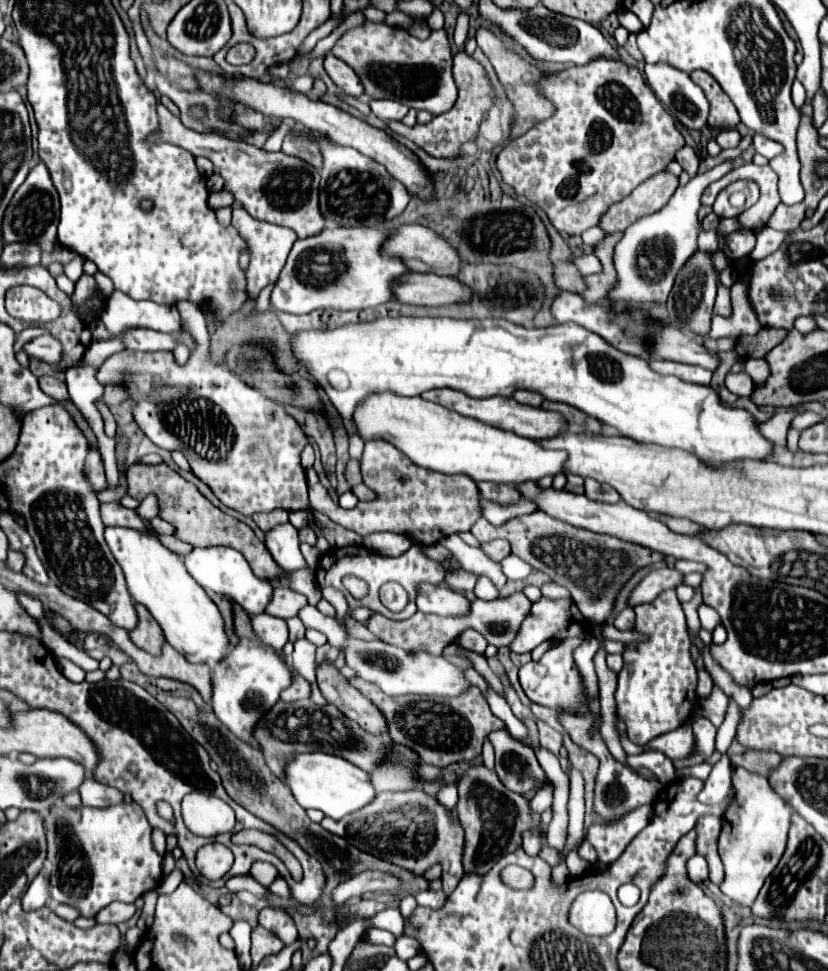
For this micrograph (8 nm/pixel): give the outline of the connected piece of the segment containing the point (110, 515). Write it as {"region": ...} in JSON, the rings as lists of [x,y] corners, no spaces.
{"region":[[[103,503],[101,505],[101,517],[103,517],[103,523],[107,527],[109,525],[123,525],[123,527],[145,531],[141,517],[135,511],[123,507],[121,503]]]}

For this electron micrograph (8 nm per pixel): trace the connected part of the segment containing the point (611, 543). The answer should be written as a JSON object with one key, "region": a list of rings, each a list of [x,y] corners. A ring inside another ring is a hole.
{"region":[[[543,511],[511,519],[501,527],[491,525],[487,519],[479,519],[473,525],[471,533],[481,543],[507,539],[511,543],[513,555],[517,555],[531,567],[547,573],[555,583],[569,589],[579,611],[589,619],[591,625],[605,623],[613,615],[617,593],[633,577],[633,573],[643,569],[645,565],[653,565],[665,559],[665,555],[659,551],[651,551],[647,547],[615,539],[611,535],[599,535],[587,529],[573,527],[569,523],[549,517]]]}

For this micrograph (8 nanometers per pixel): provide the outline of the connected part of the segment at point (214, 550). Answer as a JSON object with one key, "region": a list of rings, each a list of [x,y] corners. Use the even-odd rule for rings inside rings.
{"region":[[[209,547],[209,549],[193,549],[183,559],[187,571],[193,575],[193,579],[203,587],[203,589],[213,589],[221,593],[223,597],[229,597],[231,601],[243,605],[243,609],[251,615],[257,615],[259,611],[265,611],[267,603],[271,601],[273,587],[267,581],[261,581],[253,575],[251,567],[243,559],[243,555],[231,547]]]}

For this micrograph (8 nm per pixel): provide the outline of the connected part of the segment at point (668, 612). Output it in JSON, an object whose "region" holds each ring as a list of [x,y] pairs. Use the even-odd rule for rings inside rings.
{"region":[[[673,589],[663,591],[655,601],[643,603],[635,607],[637,613],[637,625],[635,629],[649,635],[649,641],[645,643],[631,643],[627,651],[623,653],[625,665],[623,671],[619,673],[619,683],[617,683],[617,717],[625,723],[627,735],[633,743],[637,745],[647,745],[651,739],[657,735],[663,735],[667,731],[673,731],[681,727],[683,723],[683,703],[689,695],[695,693],[697,689],[697,675],[695,675],[695,665],[691,661],[691,639],[687,635],[687,623],[685,623],[685,613],[681,609],[681,603],[675,595]]]}

